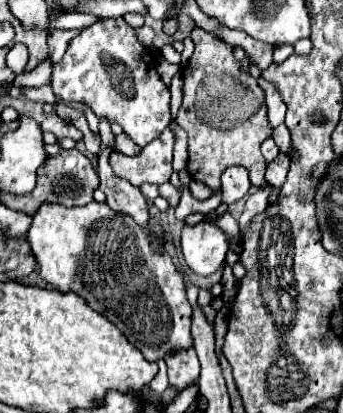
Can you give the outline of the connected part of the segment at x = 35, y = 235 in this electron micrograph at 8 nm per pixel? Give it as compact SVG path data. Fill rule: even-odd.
M41 203L33 215L27 231L27 243L37 259L39 275L59 291L73 291L81 295L95 311L103 313L115 327L143 353L145 359L157 361L167 351L191 349L191 305L185 295L183 275L175 269L167 253L155 253L149 245L149 235L129 217L111 211L107 203L89 203L83 207L63 207L55 203Z

